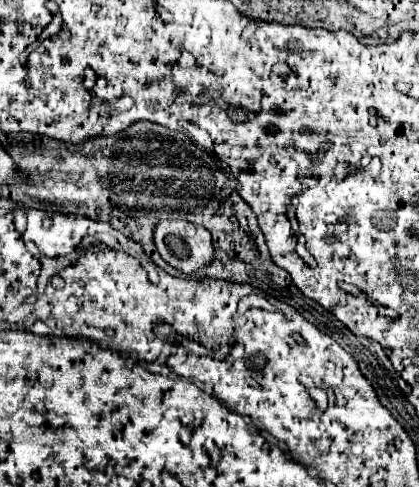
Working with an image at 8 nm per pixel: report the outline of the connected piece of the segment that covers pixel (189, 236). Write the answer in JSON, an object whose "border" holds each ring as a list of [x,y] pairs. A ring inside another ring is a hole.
{"border":[[[163,221],[155,227],[159,255],[181,273],[195,273],[213,261],[215,245],[205,227],[187,221]]]}

